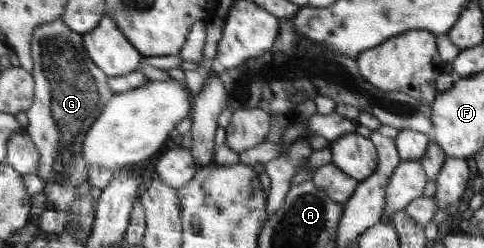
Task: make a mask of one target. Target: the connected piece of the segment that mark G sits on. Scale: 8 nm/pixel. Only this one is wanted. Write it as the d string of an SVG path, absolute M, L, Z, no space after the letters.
M64 16L36 30L33 42L35 56L35 103L27 110L28 133L37 144L43 162L38 175L46 184L45 194L50 207L67 215L80 200L79 187L88 181L89 167L84 144L92 123L114 98L107 73L88 56L84 38L74 32Z

